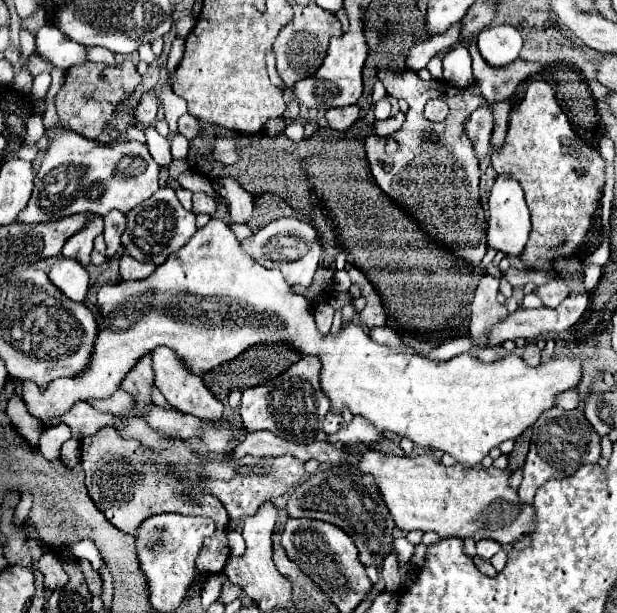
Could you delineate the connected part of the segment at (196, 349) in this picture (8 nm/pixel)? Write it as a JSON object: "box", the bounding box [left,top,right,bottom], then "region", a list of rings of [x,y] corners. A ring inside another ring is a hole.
{"box":[22,218,582,464],"region":[[[210,218],[210,222],[198,230],[184,248],[180,248],[180,252],[172,254],[148,278],[138,282],[106,284],[100,288],[98,298],[100,316],[106,320],[98,322],[92,358],[84,372],[72,378],[58,378],[44,390],[30,380],[22,382],[22,400],[28,412],[38,418],[44,428],[54,426],[56,420],[76,402],[110,398],[136,362],[154,352],[158,346],[172,348],[190,372],[204,374],[218,364],[234,360],[252,346],[282,344],[298,352],[302,358],[320,358],[320,388],[330,400],[332,412],[340,414],[348,408],[354,416],[362,416],[382,434],[392,432],[400,438],[410,438],[416,446],[441,450],[462,464],[480,464],[494,446],[500,446],[504,440],[516,440],[540,418],[542,412],[554,406],[558,394],[576,388],[582,378],[582,358],[578,356],[558,356],[538,366],[528,366],[518,354],[508,354],[490,364],[484,364],[470,354],[458,354],[446,362],[436,362],[408,350],[394,350],[376,344],[366,330],[354,322],[344,324],[336,334],[322,336],[314,324],[314,308],[306,304],[306,296],[294,292],[280,270],[260,266],[240,246],[234,232],[216,218]]]}

